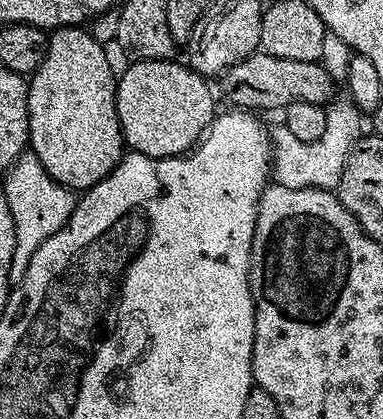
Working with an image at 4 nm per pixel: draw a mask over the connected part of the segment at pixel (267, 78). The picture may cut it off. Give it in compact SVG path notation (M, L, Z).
M258 53L239 61L220 76L221 91L237 109L252 109L254 112L277 111L290 107L295 101L328 104L334 98L335 80L320 62L287 61L274 55Z

